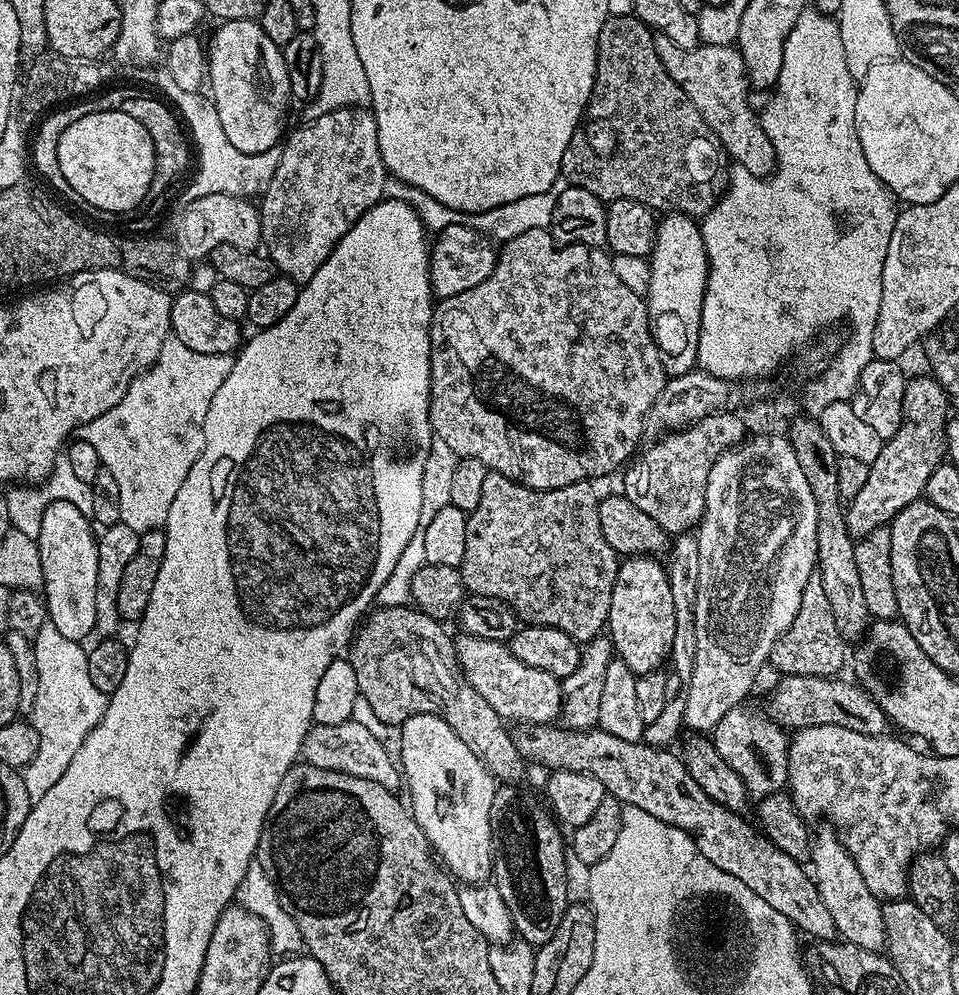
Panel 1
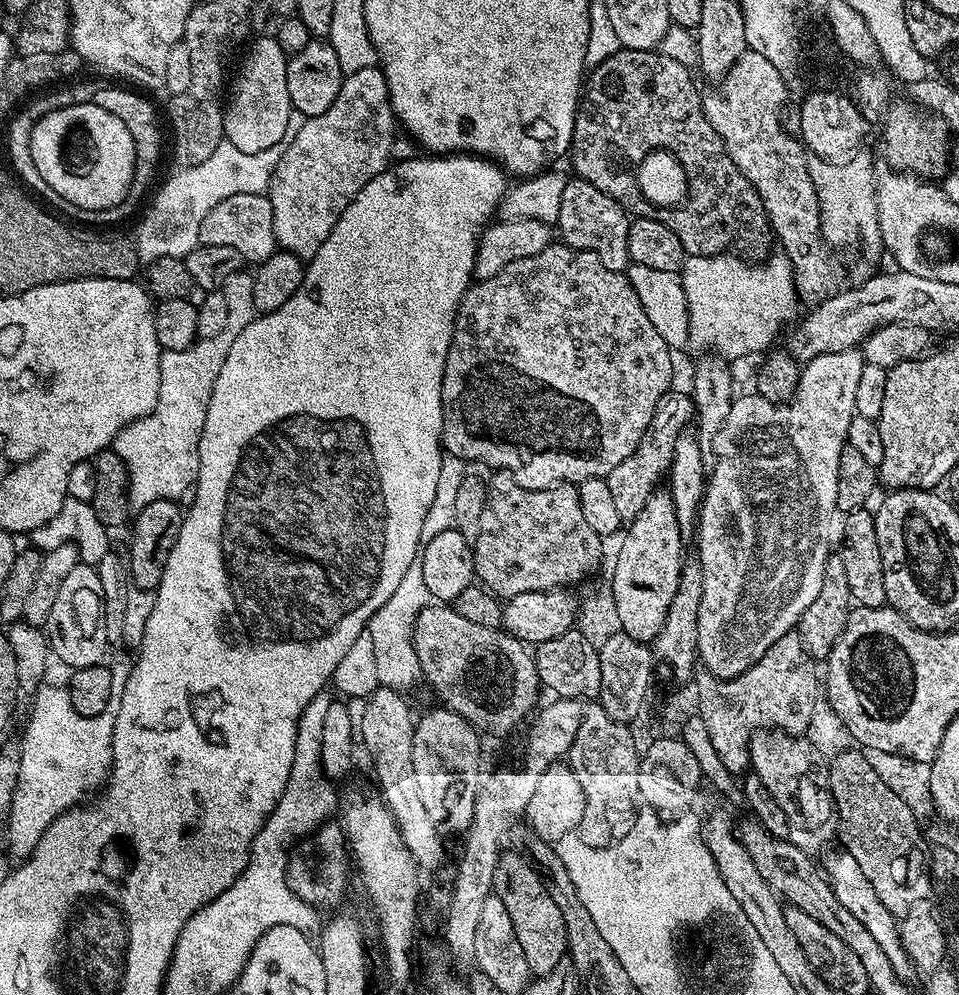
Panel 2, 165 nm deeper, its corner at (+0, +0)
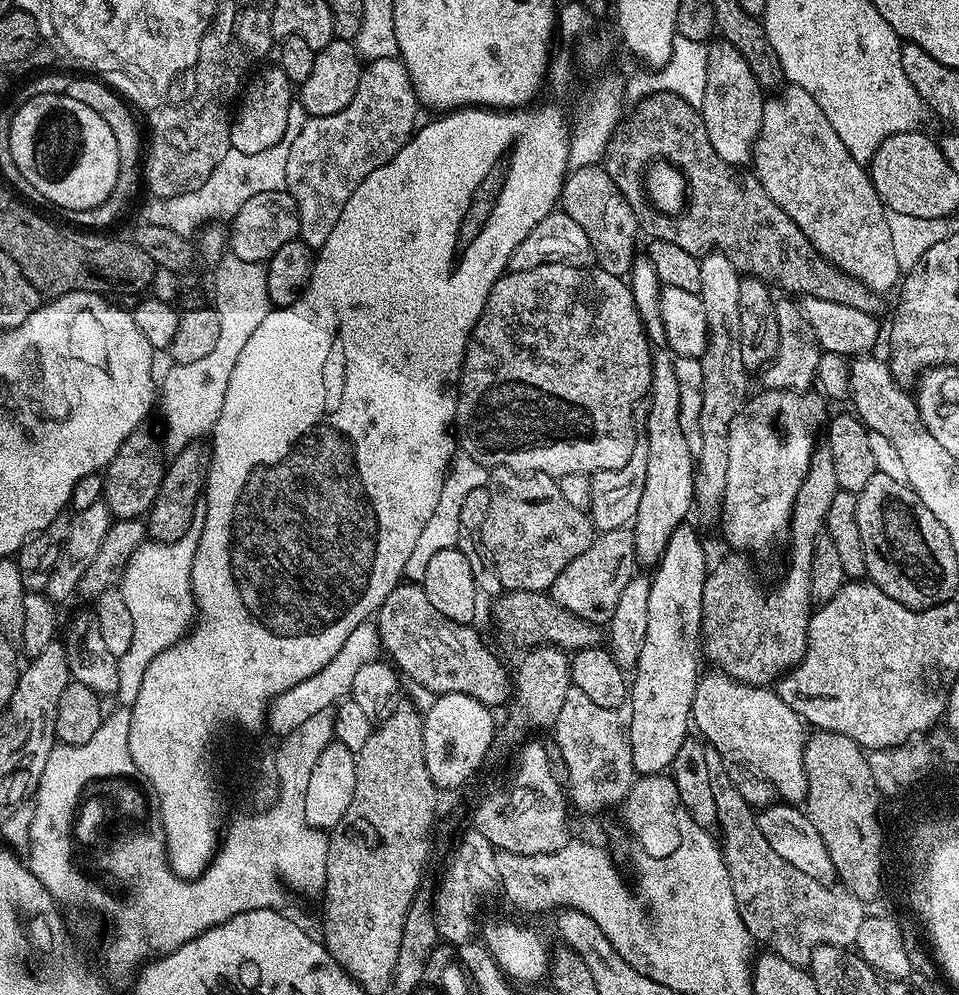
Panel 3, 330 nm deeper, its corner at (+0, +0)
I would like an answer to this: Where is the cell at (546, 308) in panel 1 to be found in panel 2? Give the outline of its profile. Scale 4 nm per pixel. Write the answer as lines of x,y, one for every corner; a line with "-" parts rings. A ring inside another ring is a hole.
553,242
548,245
546,250
542,250
542,254
530,254
526,258
518,258
514,262
510,262
510,266
506,266
506,270
498,270
498,274
494,274
494,278
476,280
472,287
468,289
468,293
462,298
462,302
458,306
456,320
452,324
452,341
448,347
446,366
442,374
442,418
444,419
444,430
442,433
443,451
447,453
447,455
457,456
459,460
465,462
471,462
471,460
473,460
476,464
489,464
489,469
492,470
509,472
514,478
514,482
518,482
518,486
529,488
530,490
555,488
558,482
579,486
583,480
589,480
590,478
607,478
610,474
610,470
614,470
614,466
626,462
626,458
630,458
630,454
634,454
638,442
642,442
642,434
646,434
646,430
654,418
658,402
673,387
672,356
674,356
673,349
668,348
666,342
662,342
662,334
658,334
658,330
654,330
650,318
646,318
646,310
642,310
642,302
638,302
638,294
634,294
634,286
630,286
630,282
624,272
606,270
606,266
602,266
602,262
598,262
598,258
594,258
594,254
583,252
577,248
570,248
563,242

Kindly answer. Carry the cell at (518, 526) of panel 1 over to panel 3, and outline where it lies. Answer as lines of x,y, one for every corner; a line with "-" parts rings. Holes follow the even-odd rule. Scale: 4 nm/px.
496,466
489,471
486,487
490,506
480,542
501,585
514,592
548,592
558,574
589,549
594,537
591,516
566,502
557,477
541,472
529,474

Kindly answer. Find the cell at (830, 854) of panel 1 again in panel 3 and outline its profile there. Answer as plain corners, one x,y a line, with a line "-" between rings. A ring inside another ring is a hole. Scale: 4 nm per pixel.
719,670
705,671
694,690
691,723
721,756
746,764
766,777
775,786
781,801
796,806
808,797
804,766
806,725
797,712
782,702
779,691
768,686
743,684

